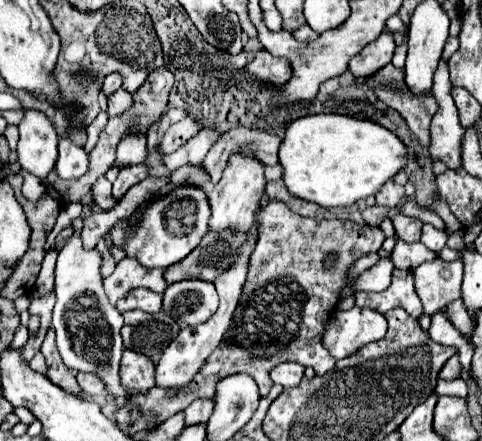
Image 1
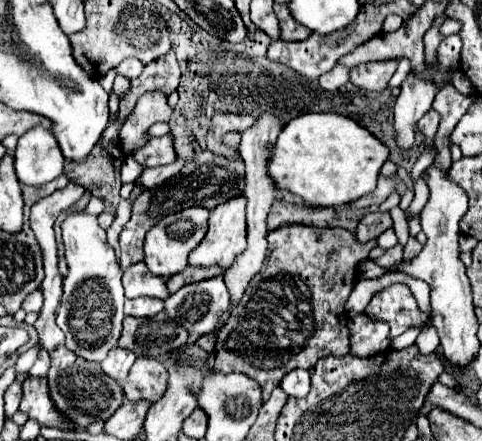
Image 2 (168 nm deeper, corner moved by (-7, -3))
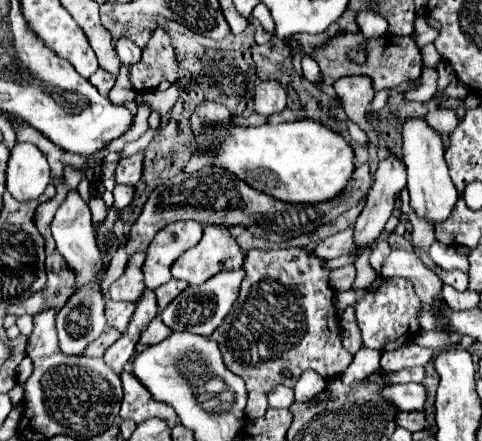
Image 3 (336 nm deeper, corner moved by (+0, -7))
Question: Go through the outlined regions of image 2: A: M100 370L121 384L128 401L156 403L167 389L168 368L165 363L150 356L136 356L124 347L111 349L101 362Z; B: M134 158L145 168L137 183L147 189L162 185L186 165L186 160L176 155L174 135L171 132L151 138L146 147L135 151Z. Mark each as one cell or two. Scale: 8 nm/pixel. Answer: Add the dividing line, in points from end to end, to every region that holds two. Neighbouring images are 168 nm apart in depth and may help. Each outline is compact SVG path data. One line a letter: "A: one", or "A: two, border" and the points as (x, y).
A: two, border (136, 356), (128, 371), (121, 385)
B: two, border (178, 158), (167, 164), (145, 168)

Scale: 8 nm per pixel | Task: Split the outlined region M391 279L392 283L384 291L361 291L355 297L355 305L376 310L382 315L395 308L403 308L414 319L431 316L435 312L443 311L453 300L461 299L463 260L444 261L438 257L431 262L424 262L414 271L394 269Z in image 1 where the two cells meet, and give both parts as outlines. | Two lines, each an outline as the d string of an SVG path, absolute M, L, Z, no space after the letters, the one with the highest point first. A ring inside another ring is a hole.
M435 258L413 271L415 289L422 301L421 316L443 311L453 300L461 299L463 260L444 261Z
M394 269L391 284L381 292L361 291L355 297L355 305L370 308L378 313L403 308L414 319L423 313L422 301L416 293L413 271Z

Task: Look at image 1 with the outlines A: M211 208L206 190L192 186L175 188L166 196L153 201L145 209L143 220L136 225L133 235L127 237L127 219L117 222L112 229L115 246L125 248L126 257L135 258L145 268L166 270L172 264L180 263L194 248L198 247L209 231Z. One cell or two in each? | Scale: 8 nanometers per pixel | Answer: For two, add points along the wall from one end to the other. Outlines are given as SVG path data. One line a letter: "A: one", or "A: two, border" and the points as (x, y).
A: one

